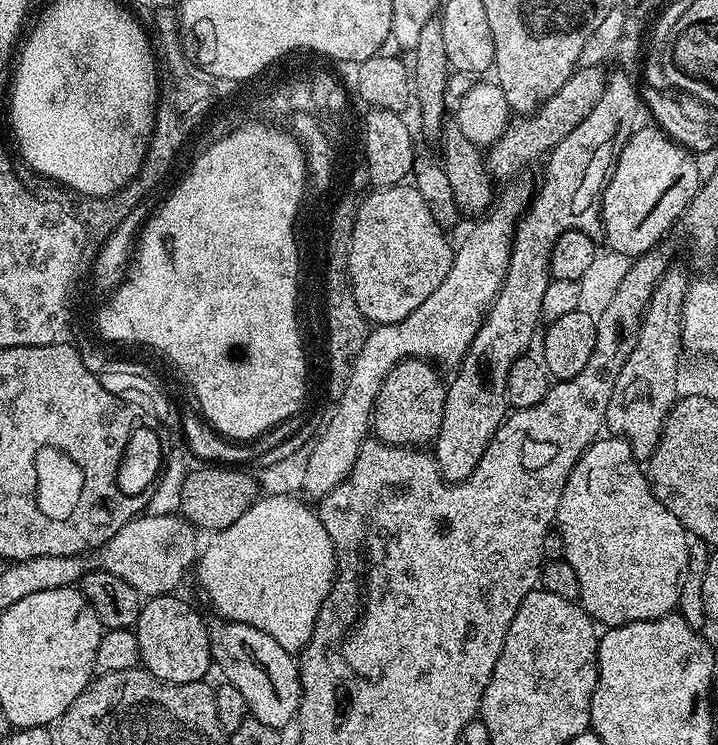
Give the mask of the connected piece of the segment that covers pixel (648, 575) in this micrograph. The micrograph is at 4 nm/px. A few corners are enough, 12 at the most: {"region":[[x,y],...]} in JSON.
{"region":[[619,435],[556,524],[578,603],[617,628],[677,611],[690,534]]}

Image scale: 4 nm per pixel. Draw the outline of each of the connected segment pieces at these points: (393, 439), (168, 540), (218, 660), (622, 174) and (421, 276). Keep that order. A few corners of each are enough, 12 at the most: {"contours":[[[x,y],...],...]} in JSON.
{"contours":[[[404,360],[372,405],[375,439],[428,446],[442,426],[445,381]],[[141,514],[99,549],[141,597],[177,591],[198,560],[183,516]],[[231,618],[208,624],[213,665],[251,719],[287,729],[297,657]],[[663,127],[623,141],[600,202],[620,256],[653,251],[700,189]],[[363,197],[348,282],[373,325],[442,286],[454,251],[426,198]]]}

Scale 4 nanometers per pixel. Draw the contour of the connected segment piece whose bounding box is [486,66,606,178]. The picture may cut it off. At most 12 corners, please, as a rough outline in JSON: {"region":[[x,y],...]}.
{"region":[[600,66],[577,67],[535,112],[509,119],[486,152],[515,177],[598,106]]}

